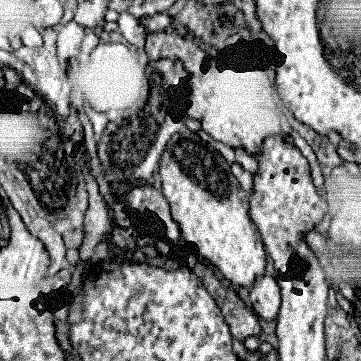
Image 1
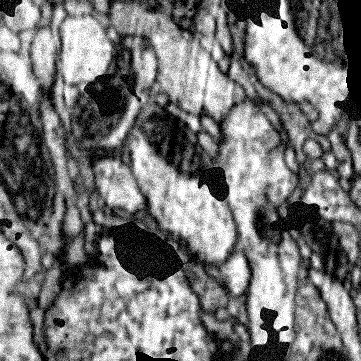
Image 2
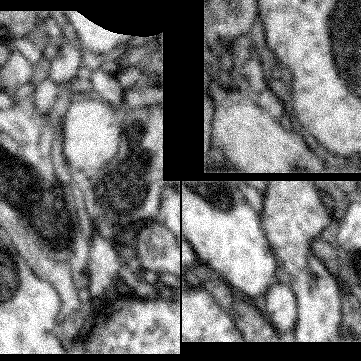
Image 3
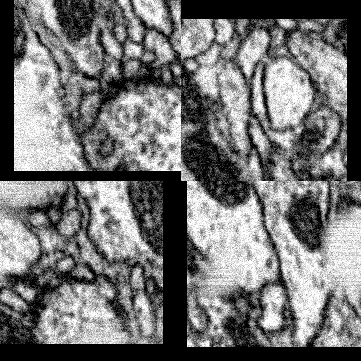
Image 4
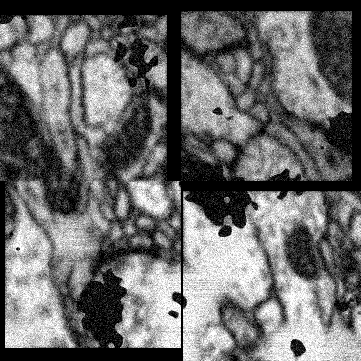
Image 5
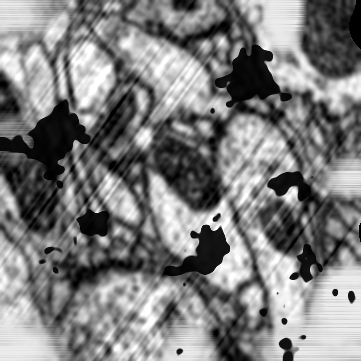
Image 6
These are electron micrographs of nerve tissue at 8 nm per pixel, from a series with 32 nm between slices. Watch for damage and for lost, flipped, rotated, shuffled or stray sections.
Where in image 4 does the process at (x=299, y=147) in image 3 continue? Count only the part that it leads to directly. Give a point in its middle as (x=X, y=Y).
(x=5, y=249)

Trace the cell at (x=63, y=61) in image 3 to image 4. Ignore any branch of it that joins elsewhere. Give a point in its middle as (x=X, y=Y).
(x=258, y=44)

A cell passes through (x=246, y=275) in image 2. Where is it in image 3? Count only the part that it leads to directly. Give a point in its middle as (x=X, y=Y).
(x=282, y=307)

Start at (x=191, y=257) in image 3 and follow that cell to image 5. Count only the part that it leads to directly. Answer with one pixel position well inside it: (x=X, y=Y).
(x=149, y=195)

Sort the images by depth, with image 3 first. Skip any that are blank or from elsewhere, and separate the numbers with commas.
3, 1, 2, 5, 6, 4

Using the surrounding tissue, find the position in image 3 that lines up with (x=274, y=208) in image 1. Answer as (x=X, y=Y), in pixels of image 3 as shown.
(x=283, y=220)

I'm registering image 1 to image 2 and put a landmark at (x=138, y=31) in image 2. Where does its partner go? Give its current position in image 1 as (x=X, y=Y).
(x=170, y=58)

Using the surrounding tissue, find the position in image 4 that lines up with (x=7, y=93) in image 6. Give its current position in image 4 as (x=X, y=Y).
(x=201, y=107)

